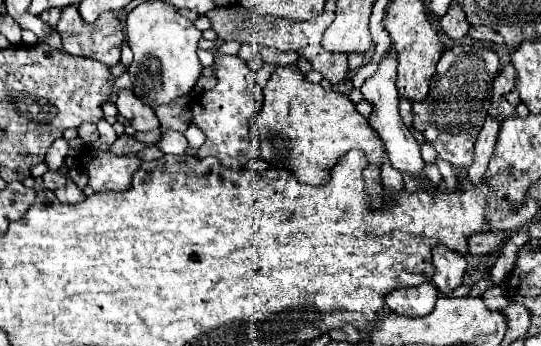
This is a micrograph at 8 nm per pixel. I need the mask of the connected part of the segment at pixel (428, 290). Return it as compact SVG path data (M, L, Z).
M429 282L411 286L411 288L395 288L385 296L385 304L395 312L403 316L425 316L435 308L437 302L437 288Z

